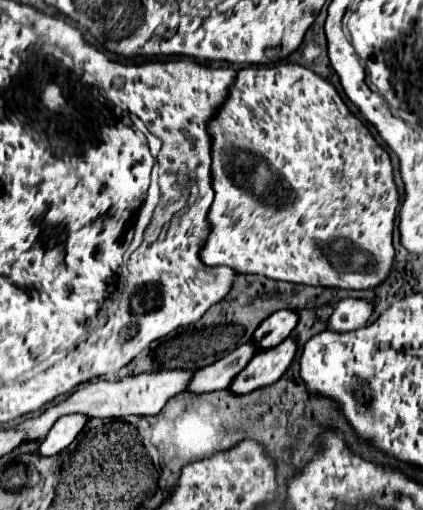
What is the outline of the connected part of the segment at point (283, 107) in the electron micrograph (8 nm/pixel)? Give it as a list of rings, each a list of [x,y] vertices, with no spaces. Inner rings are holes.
[[[281,63],[273,66],[247,66],[239,70],[239,76],[233,84],[229,100],[225,100],[223,110],[215,116],[209,126],[213,138],[213,188],[215,200],[209,212],[211,220],[211,234],[201,250],[201,260],[207,266],[231,266],[237,268],[239,274],[261,274],[273,280],[287,280],[295,284],[309,284],[309,286],[335,286],[335,288],[349,288],[349,290],[365,290],[373,288],[383,282],[391,270],[391,262],[395,256],[393,250],[393,220],[399,206],[399,194],[393,182],[393,168],[387,152],[375,142],[367,126],[355,118],[345,102],[341,100],[339,92],[317,76],[313,70],[293,63]]]

